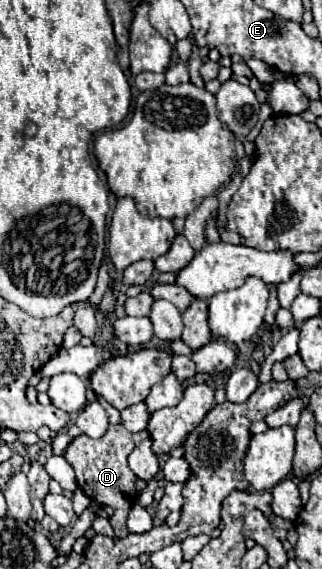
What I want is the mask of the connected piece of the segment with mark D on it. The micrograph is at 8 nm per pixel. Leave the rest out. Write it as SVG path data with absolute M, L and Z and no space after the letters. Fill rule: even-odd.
M110 425L108 431L100 439L90 439L88 435L80 435L72 439L70 447L66 449L64 457L66 461L74 467L76 471L76 483L78 487L98 505L102 507L112 507L114 513L110 517L110 523L115 533L115 537L122 539L129 534L126 527L128 511L132 509L134 501L138 499L136 491L136 475L128 467L128 455L130 451L142 441L142 437L148 437L146 431L142 433L130 433L122 425Z

